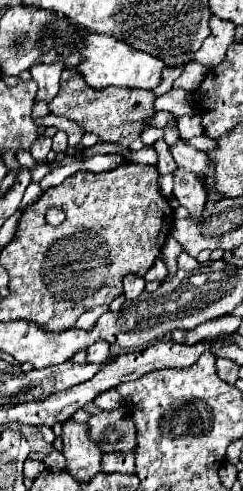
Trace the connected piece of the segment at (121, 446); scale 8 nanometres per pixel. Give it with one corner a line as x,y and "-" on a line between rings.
127,409
101,411
89,419
89,435
105,453
135,451
135,425

